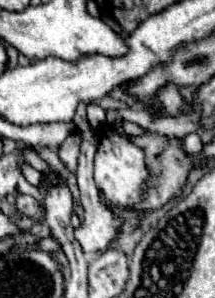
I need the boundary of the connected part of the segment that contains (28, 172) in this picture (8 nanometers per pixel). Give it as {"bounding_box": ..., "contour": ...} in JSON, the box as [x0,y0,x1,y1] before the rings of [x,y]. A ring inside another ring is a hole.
{"bounding_box":[19,163,43,185],"contour":[[[19,163],[19,169],[21,169],[21,173],[23,173],[23,177],[31,183],[31,185],[41,185],[41,181],[43,181],[43,175],[41,175],[41,171],[37,171],[37,169],[33,169],[29,163]]]}

